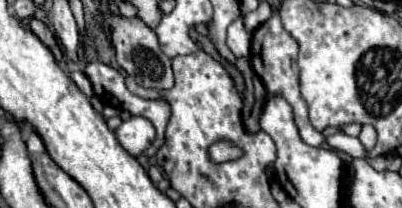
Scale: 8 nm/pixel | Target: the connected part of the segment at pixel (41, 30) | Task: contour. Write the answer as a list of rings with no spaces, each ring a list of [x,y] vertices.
[[[32,18],[32,22],[30,22],[30,30],[48,46],[48,48],[52,48],[56,54],[58,54],[58,58],[62,56],[60,54],[60,48],[58,48],[58,42],[56,42],[56,38],[54,38],[54,34],[50,32],[50,28],[44,24],[44,22],[40,22],[40,20],[36,20],[36,18]]]

